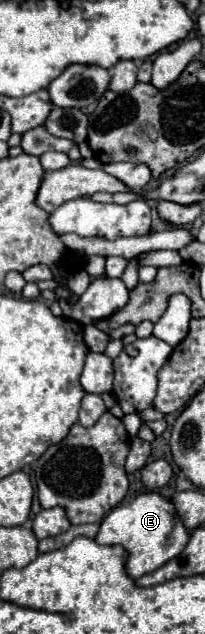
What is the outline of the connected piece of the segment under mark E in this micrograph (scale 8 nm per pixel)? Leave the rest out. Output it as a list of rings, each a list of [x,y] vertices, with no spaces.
[[[145,492],[145,494],[139,494],[135,500],[113,508],[103,518],[99,532],[95,536],[95,542],[97,544],[119,544],[119,546],[123,546],[125,552],[129,554],[127,562],[125,562],[125,570],[127,570],[129,578],[137,580],[139,576],[155,572],[165,562],[179,556],[179,552],[189,542],[189,532],[179,522],[175,506],[169,500],[165,500],[163,496],[159,496],[155,492]]]

